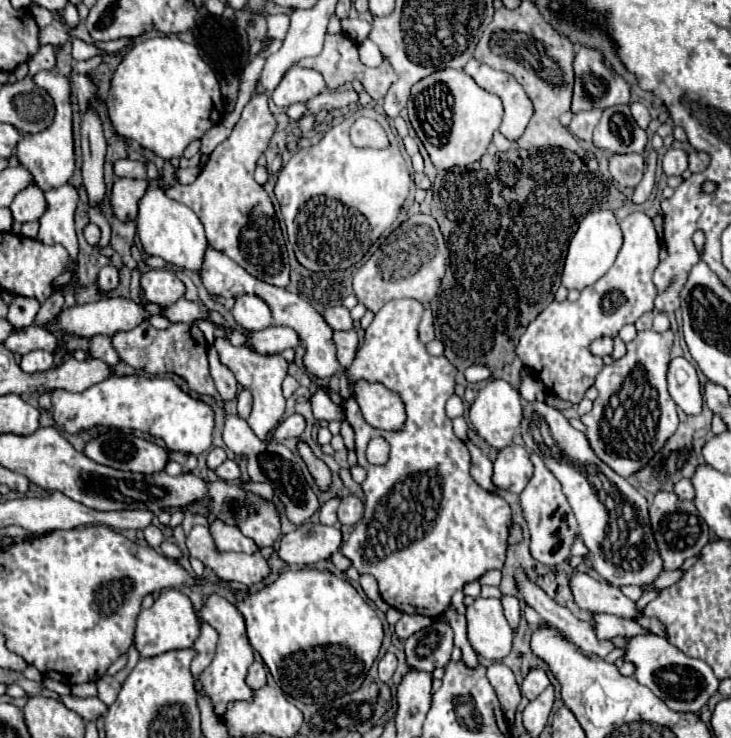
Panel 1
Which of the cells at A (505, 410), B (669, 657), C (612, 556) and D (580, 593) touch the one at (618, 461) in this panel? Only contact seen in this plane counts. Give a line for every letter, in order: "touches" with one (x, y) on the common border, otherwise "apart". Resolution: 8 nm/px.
A: apart
B: apart
C: touches (603, 461)
D: apart

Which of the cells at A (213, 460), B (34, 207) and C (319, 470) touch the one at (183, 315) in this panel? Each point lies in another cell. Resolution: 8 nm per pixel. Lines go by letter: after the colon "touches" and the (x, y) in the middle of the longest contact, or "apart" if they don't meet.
A: apart
B: apart
C: apart

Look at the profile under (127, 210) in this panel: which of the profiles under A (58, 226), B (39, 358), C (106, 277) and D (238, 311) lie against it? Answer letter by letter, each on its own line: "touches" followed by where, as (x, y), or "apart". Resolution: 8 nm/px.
A: apart
B: apart
C: apart
D: apart

